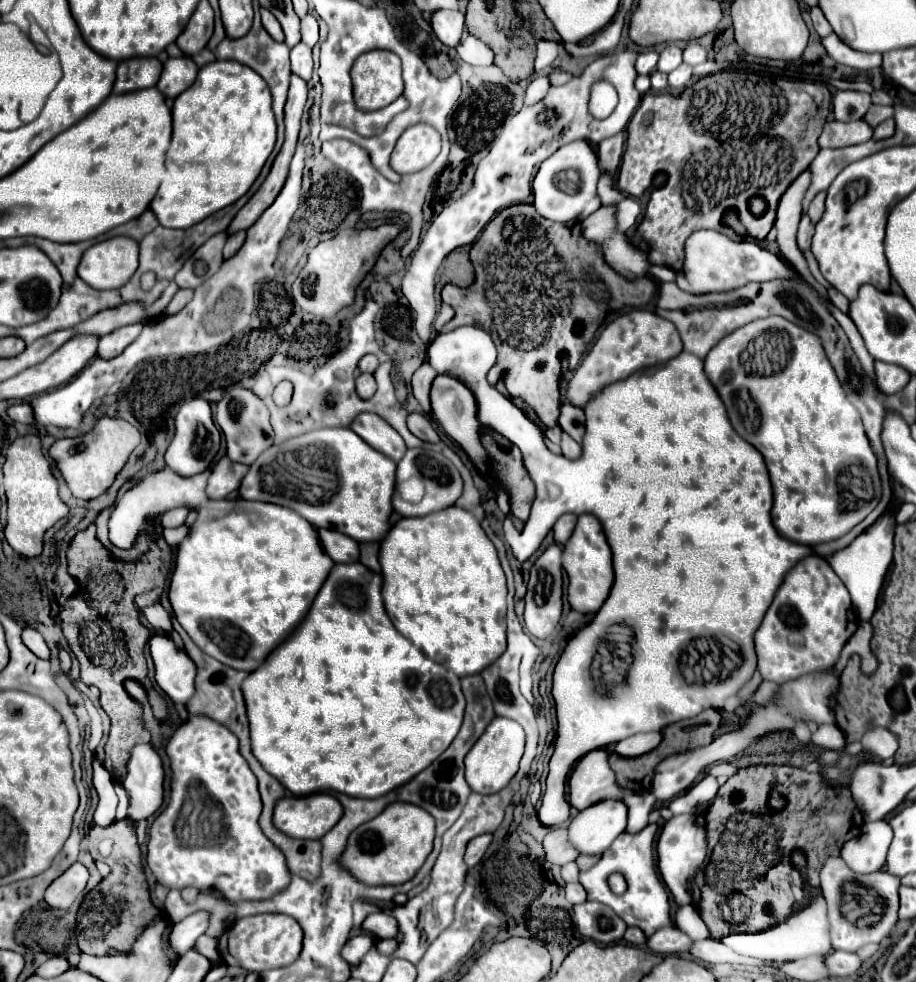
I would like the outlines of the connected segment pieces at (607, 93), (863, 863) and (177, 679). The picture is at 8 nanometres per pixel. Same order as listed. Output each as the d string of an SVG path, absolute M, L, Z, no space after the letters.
M596 82L592 86L592 96L590 96L590 114L594 118L608 118L612 110L618 104L618 94L612 84L608 82Z
M886 820L872 822L872 832L860 834L860 838L848 840L842 848L844 862L860 874L872 874L884 868L886 850L892 842L892 830Z
M154 634L150 640L150 654L156 666L158 686L176 704L186 704L194 694L196 664L176 642L166 634Z

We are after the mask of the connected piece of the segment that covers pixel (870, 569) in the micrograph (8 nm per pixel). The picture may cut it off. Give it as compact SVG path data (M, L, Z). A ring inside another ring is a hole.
M882 516L868 530L864 530L860 536L856 536L850 546L846 546L830 556L824 556L824 560L832 566L832 570L838 574L838 578L846 584L846 588L852 596L852 604L862 620L866 620L866 616L872 616L876 610L878 594L880 594L884 576L888 572L888 566L892 562L894 526L896 526L896 520L892 516Z

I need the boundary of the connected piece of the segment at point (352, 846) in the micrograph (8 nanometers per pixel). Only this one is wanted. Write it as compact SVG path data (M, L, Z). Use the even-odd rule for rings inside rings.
M392 802L382 810L382 814L358 826L350 834L340 864L370 886L404 884L414 878L426 856L432 852L432 840L434 818L426 810L420 810L420 806L408 806L404 802Z

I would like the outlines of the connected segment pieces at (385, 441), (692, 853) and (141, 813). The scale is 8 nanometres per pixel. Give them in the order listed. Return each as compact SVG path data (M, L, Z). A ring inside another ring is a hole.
M364 412L364 414L354 418L350 428L364 442L368 442L374 450L386 454L394 462L398 462L404 456L404 452L406 452L406 444L402 440L402 436L386 420L382 420L378 414Z
M666 820L660 830L660 836L656 842L658 870L660 870L664 884L672 892L676 904L686 906L686 904L692 904L690 880L694 880L696 870L700 868L700 864L706 858L706 832L702 826L674 826L674 824L676 820Z
M150 742L136 744L126 764L124 790L128 794L128 818L150 818L164 800L164 766Z

